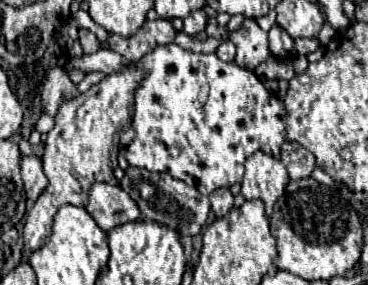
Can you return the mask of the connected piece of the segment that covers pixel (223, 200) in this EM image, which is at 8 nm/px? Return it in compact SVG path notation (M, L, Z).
M221 187L221 189L215 189L211 195L211 211L217 215L217 217L225 217L229 215L231 207L233 207L233 195L227 187Z

